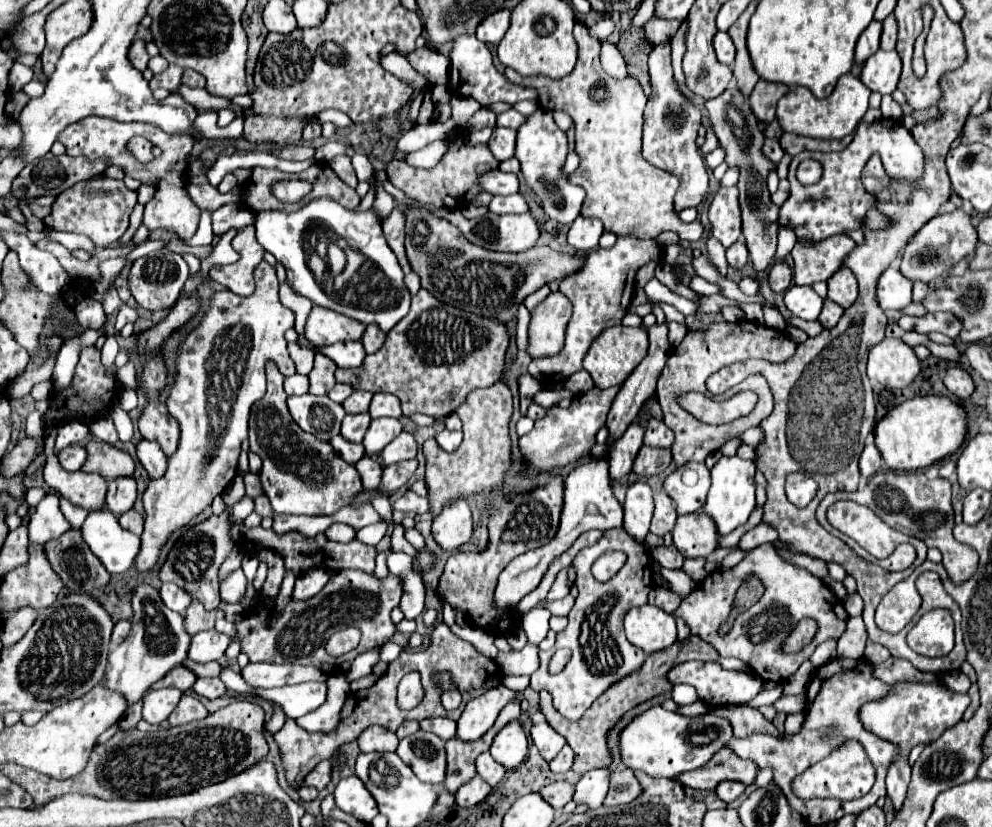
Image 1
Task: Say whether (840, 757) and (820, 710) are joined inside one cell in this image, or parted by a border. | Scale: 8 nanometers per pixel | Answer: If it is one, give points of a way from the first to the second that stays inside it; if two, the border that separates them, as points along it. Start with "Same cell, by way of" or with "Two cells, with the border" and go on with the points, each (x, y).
Two cells, with the border (792, 783), (798, 775), (803, 774), (811, 766), (829, 756), (845, 740), (855, 739), (864, 746), (876, 770), (875, 783), (871, 791), (863, 797)

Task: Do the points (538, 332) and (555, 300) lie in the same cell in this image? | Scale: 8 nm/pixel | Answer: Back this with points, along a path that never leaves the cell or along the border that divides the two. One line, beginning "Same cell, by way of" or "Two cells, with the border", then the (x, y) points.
Same cell, by way of (550, 316)

